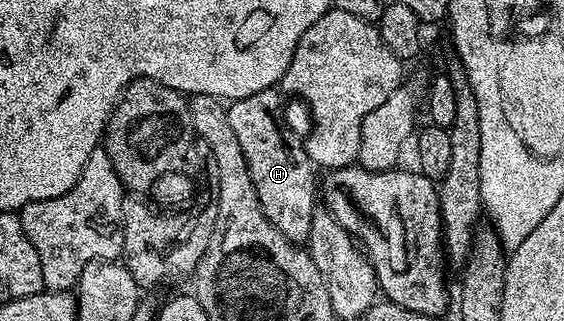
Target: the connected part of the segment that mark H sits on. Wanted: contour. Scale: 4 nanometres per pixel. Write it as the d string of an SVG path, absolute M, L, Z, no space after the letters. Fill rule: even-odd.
M277 87L265 88L256 94L248 94L248 98L233 101L226 113L228 122L232 122L232 130L236 130L240 150L244 150L264 214L280 234L295 242L306 242L310 238L312 214L316 211L316 165L308 158L305 143L299 137L297 140L293 130L286 128L282 121L282 99L283 93Z

